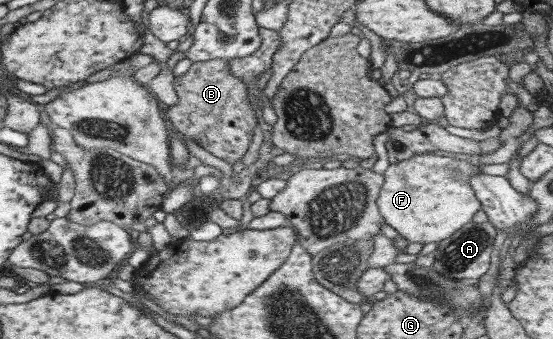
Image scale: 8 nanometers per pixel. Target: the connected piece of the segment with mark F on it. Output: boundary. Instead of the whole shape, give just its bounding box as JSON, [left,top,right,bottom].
[377,154,481,244]

